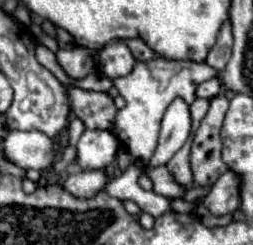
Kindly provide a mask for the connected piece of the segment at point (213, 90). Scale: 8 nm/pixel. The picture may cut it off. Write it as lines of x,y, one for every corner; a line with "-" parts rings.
211,79
211,81
201,83
201,85
197,87
195,95
197,95
197,97
203,97
203,99
213,99
213,97
219,93
219,89
221,89
219,79

